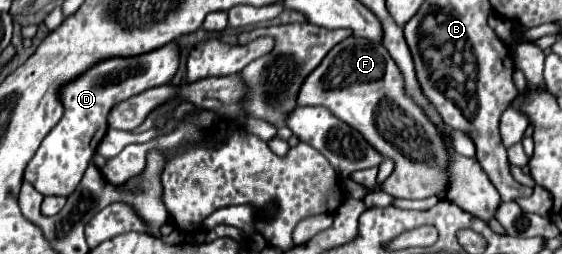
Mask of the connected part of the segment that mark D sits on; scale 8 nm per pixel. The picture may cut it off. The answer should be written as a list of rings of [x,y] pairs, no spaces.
[[[172,41],[172,45],[164,45],[152,53],[142,53],[140,57],[108,57],[108,61],[98,61],[80,77],[62,85],[58,95],[64,105],[64,115],[44,137],[36,155],[26,165],[24,181],[36,187],[42,195],[70,195],[90,165],[100,139],[106,135],[110,109],[150,87],[168,85],[176,75],[178,65],[180,47]]]

